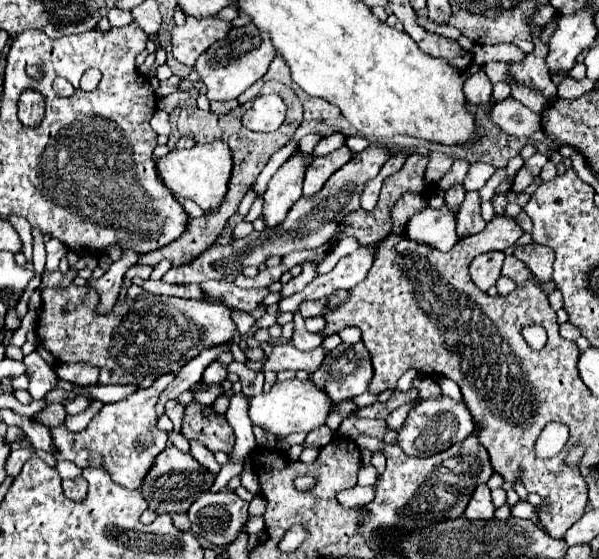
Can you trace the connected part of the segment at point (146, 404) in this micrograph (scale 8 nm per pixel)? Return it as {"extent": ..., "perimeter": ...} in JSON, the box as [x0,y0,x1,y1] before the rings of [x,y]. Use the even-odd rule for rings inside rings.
{"extent":[52,376,174,488],"perimeter":[[[160,376],[150,388],[140,388],[128,398],[106,404],[86,426],[86,430],[74,434],[64,424],[58,428],[52,428],[52,444],[56,448],[54,458],[56,460],[70,460],[78,468],[88,466],[104,466],[112,480],[124,488],[140,488],[144,482],[144,476],[154,466],[156,456],[168,446],[168,434],[160,432],[156,428],[158,416],[156,416],[156,400],[160,392],[174,380],[172,376]]]}

